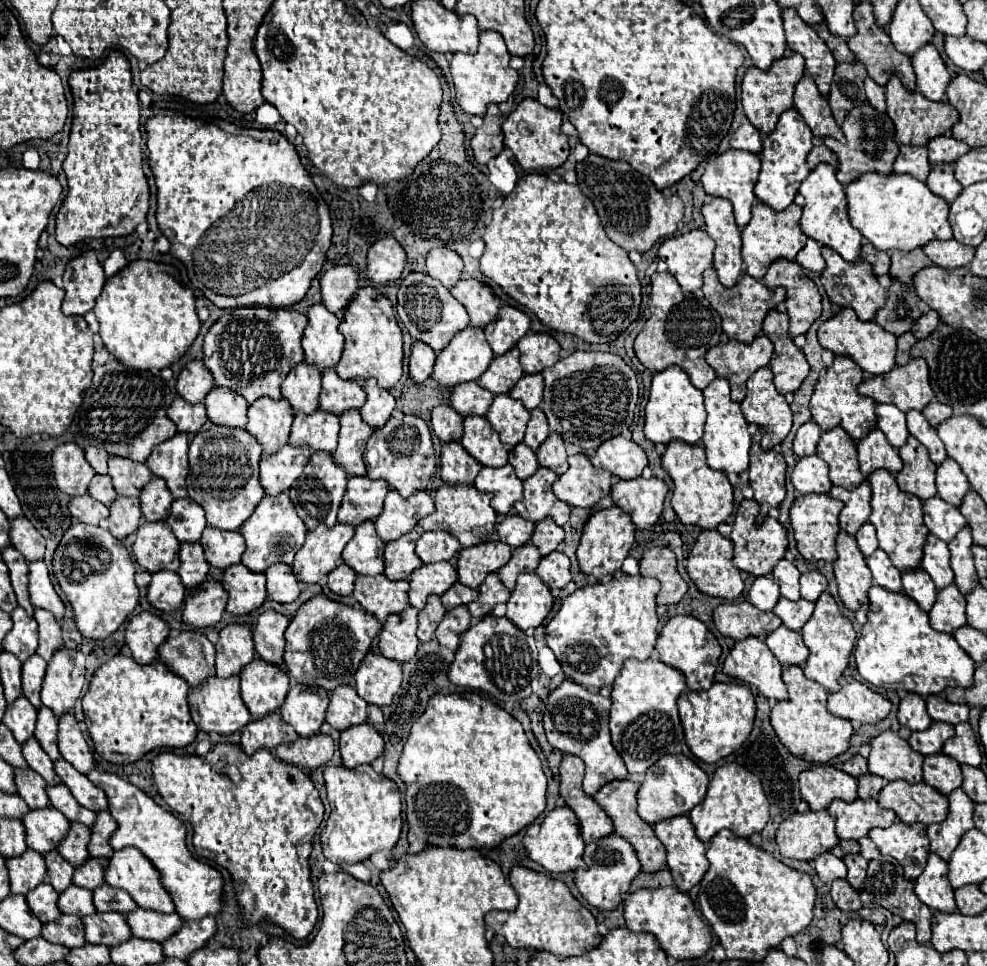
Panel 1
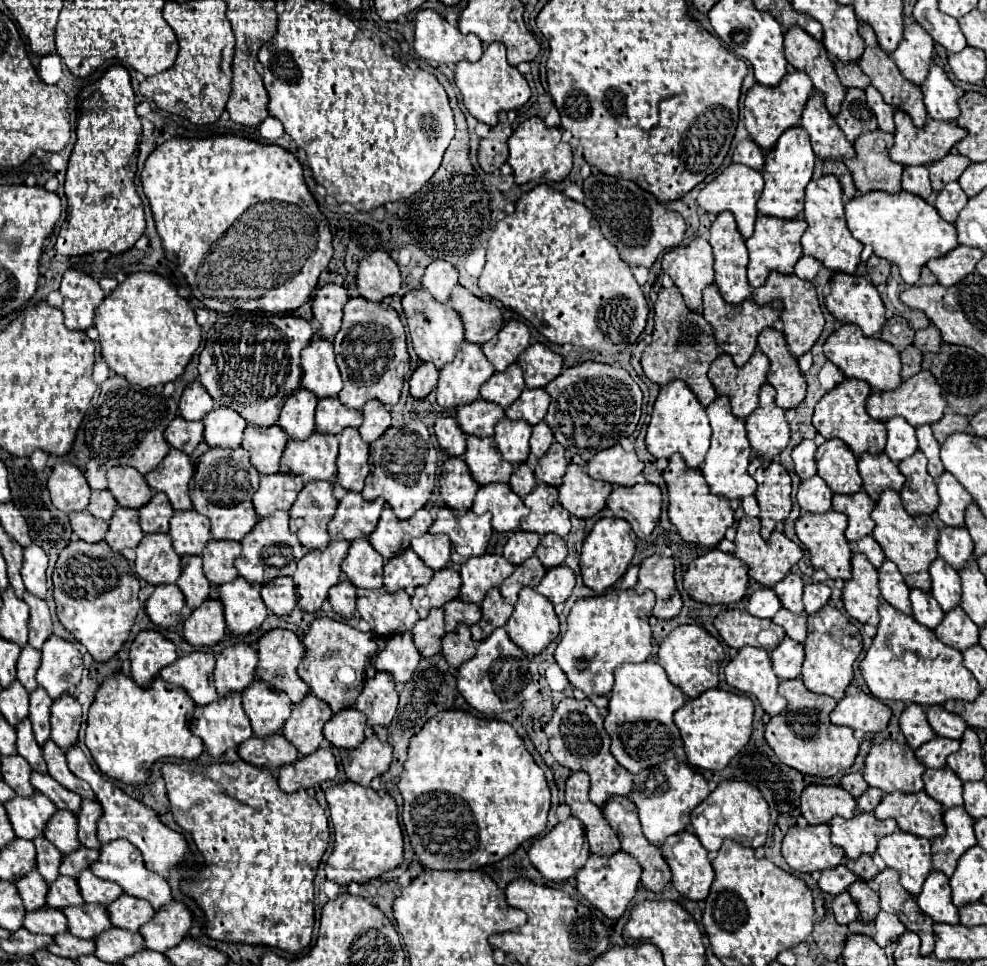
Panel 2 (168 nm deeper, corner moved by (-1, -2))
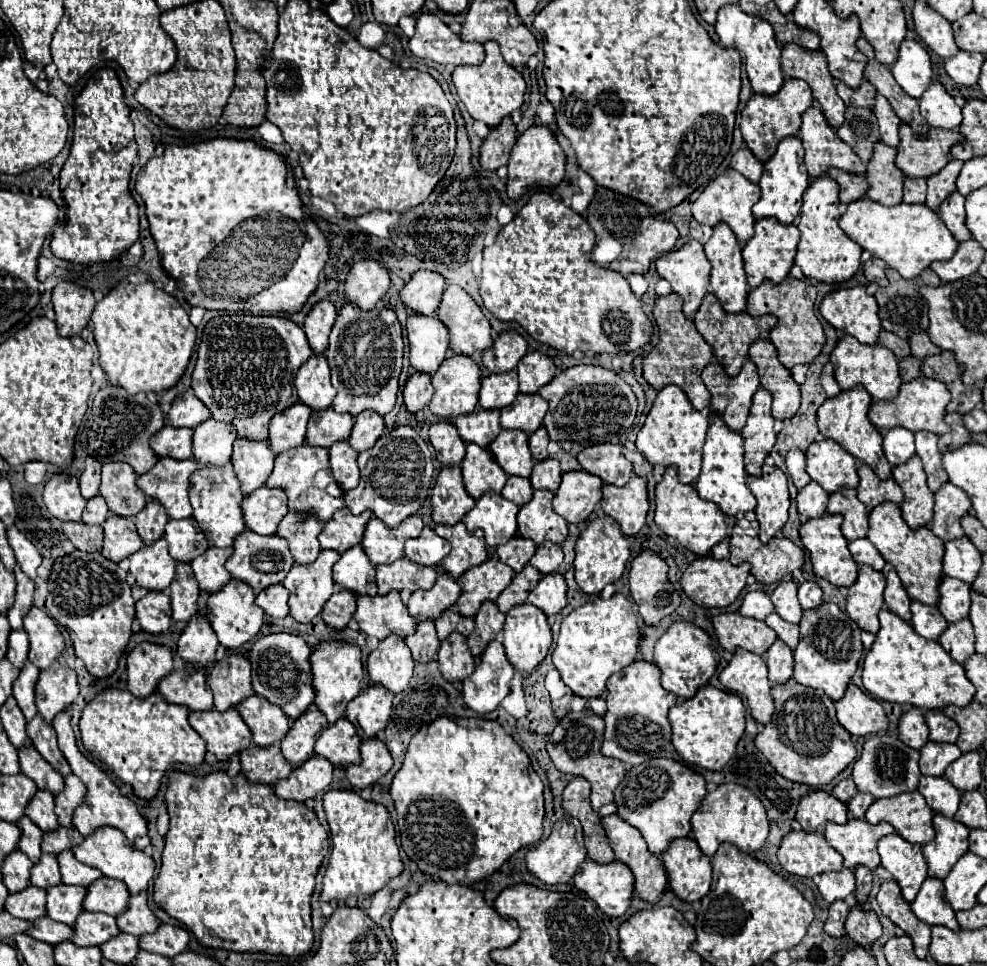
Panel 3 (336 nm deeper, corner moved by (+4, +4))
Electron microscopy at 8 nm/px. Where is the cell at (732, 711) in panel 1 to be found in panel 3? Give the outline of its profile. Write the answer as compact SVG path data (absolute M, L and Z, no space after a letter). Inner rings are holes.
M707 684L693 698L675 704L669 710L669 722L673 726L671 742L679 756L693 766L719 772L731 760L745 730L745 706L737 694L729 694Z

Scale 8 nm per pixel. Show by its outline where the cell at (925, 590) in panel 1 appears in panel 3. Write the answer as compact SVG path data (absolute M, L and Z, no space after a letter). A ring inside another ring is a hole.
M913 600L911 612L913 612L913 620L911 620L913 630L917 630L917 634L927 640L937 640L949 626L945 618L941 618L941 612L937 610L937 606L925 606Z

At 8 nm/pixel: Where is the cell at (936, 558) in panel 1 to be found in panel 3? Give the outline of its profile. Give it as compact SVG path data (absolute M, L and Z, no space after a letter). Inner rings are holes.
M943 576L939 592L941 592L941 598L939 598L937 606L949 624L959 622L969 616L971 586L967 586L965 582L959 582L955 578Z

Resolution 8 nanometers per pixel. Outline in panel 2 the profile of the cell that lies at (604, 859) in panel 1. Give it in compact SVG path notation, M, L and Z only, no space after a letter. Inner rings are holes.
M618 850L612 856L590 854L584 868L578 870L576 874L576 888L594 908L602 910L608 918L620 918L638 890L640 874L642 874L640 864L628 852Z

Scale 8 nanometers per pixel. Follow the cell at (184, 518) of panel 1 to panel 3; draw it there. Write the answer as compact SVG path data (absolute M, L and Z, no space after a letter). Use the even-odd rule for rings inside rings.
M193 518L169 520L165 526L165 540L169 544L171 558L185 564L193 562L193 558L197 558L209 548L205 534L199 530Z

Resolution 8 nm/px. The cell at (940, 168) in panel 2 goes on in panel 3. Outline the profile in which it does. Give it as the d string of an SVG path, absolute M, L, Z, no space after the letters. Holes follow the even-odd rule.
M951 160L949 166L945 166L939 174L927 178L927 206L937 212L941 202L955 192L955 180L959 176L963 162L961 160Z

